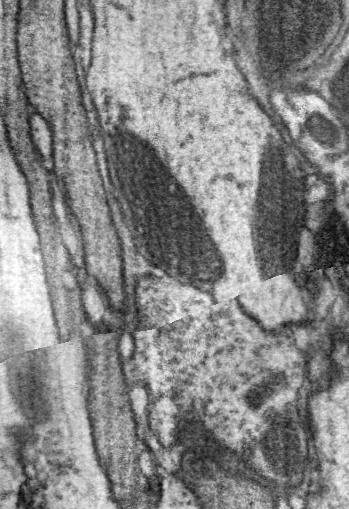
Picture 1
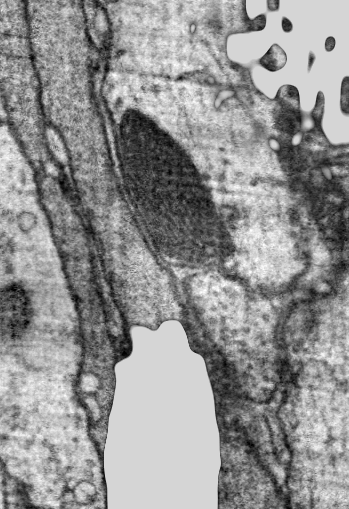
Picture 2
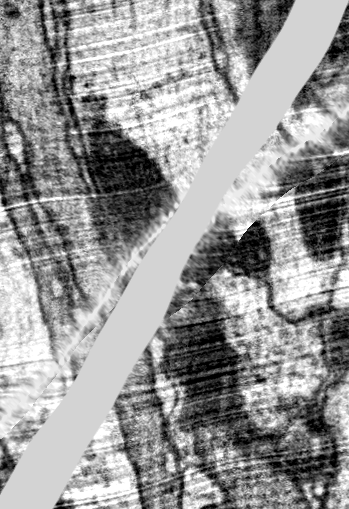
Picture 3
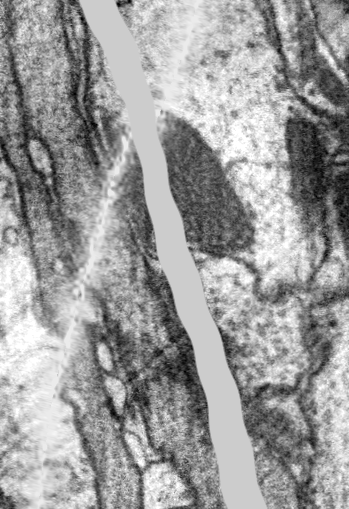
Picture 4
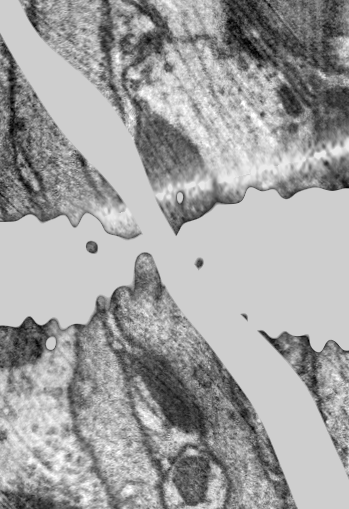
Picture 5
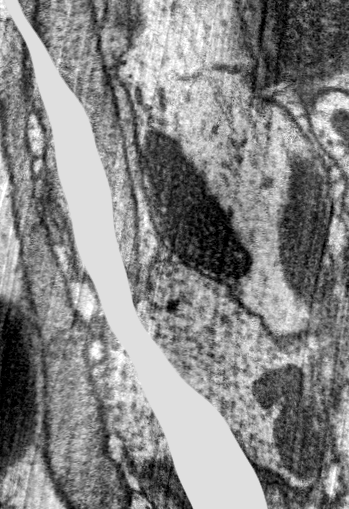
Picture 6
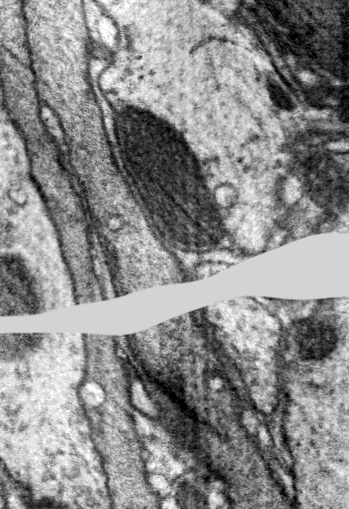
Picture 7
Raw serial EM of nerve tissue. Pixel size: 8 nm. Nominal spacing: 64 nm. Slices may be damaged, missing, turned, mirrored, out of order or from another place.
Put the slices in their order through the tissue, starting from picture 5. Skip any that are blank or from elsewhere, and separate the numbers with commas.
5, 7, 2, 4, 3, 1, 6

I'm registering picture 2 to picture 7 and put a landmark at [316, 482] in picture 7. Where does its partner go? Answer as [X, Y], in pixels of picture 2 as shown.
[312, 464]

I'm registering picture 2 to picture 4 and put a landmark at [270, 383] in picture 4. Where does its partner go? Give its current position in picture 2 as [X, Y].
[251, 399]

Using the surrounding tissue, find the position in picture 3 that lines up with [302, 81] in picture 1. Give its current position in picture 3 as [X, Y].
[317, 104]

